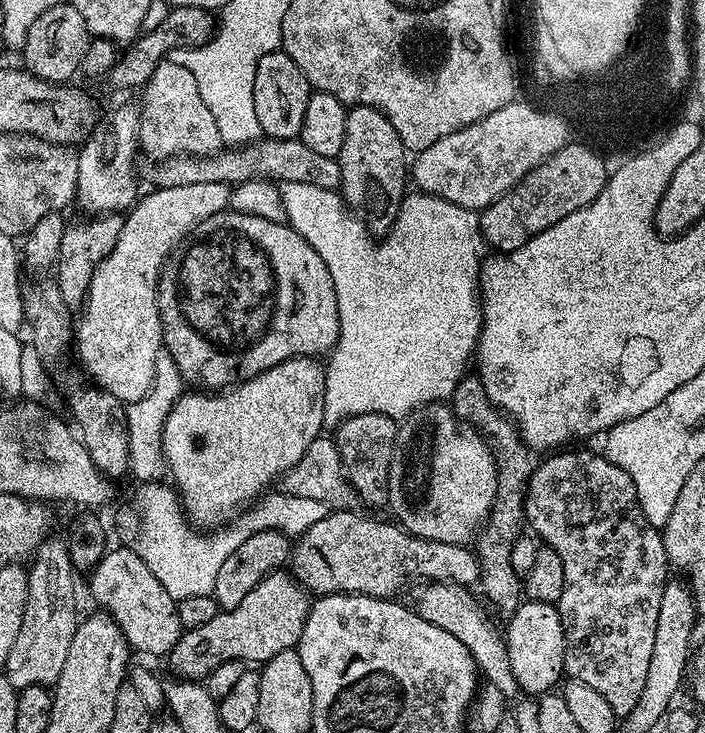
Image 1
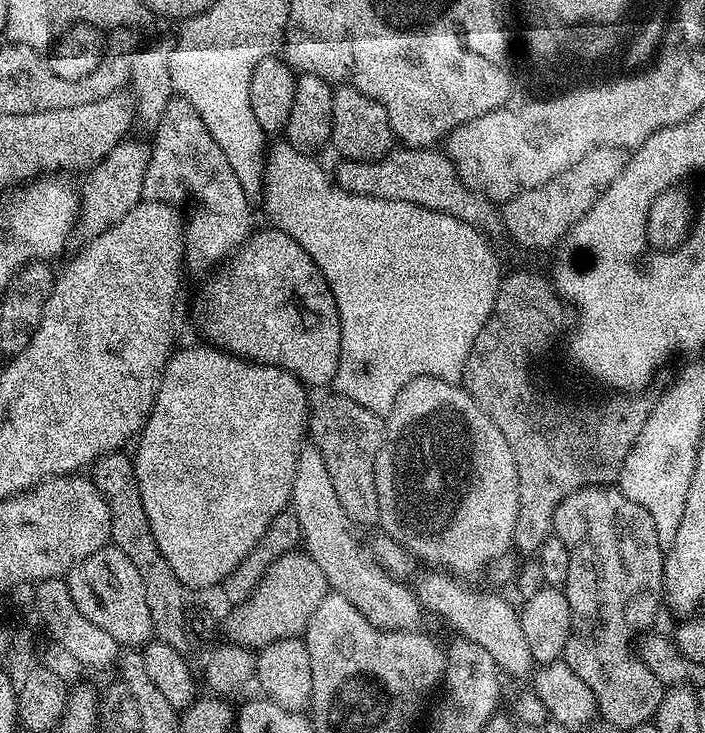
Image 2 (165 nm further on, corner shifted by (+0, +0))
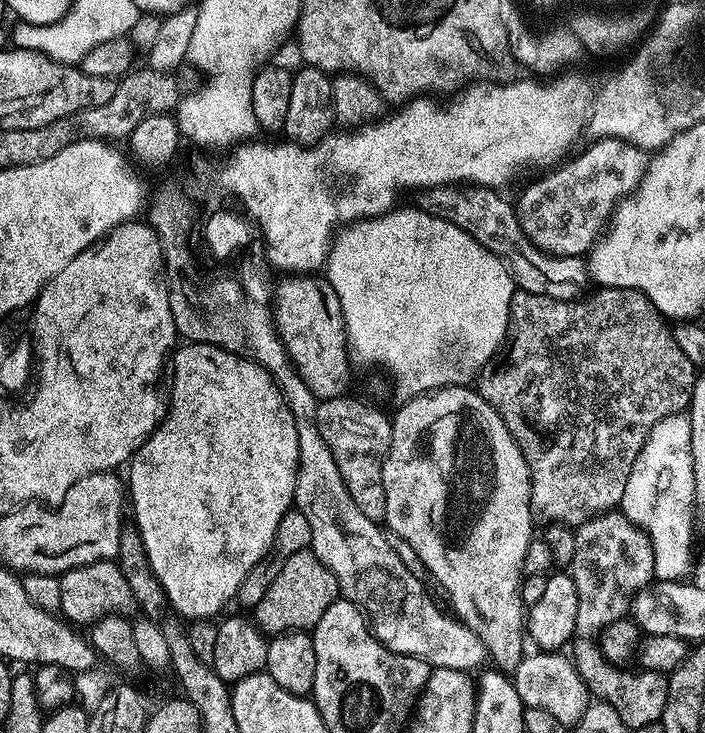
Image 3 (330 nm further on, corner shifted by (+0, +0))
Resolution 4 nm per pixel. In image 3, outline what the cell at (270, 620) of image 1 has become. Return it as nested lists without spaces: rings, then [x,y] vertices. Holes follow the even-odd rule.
[[[310,550],[290,554],[277,567],[274,582],[262,594],[262,602],[254,609],[254,623],[269,637],[282,636],[285,632],[308,632],[330,610],[340,596],[340,587],[330,570]]]

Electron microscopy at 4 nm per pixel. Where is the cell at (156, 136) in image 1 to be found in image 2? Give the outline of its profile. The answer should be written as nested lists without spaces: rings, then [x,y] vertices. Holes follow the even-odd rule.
[[[174,98],[170,101],[154,129],[154,135],[156,137],[150,140],[150,155],[148,169],[142,182],[142,197],[144,200],[157,200],[159,204],[173,206],[180,206],[183,200],[188,203],[188,208],[192,211],[192,221],[190,219],[187,221],[184,234],[184,264],[187,271],[189,268],[192,272],[211,273],[217,266],[223,265],[250,235],[248,229],[250,207],[246,195],[242,192],[239,171],[234,167],[233,161],[232,164],[228,161],[229,153],[223,152],[218,142],[214,142],[198,110],[194,110],[194,106],[190,106],[188,100]]]

